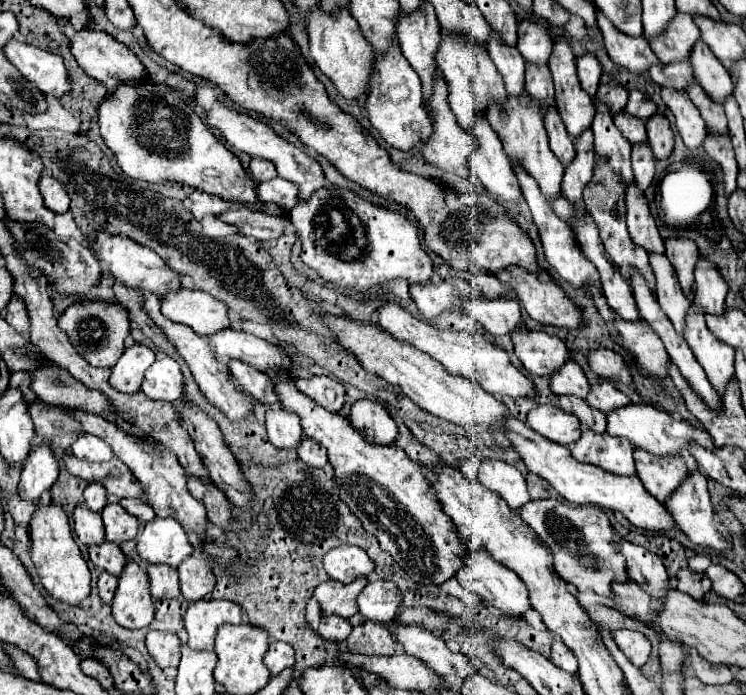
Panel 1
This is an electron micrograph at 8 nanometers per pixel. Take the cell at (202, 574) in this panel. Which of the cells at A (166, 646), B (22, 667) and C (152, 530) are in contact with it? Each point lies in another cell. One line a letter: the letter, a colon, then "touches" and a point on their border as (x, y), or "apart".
A: apart
B: apart
C: touches (183, 560)

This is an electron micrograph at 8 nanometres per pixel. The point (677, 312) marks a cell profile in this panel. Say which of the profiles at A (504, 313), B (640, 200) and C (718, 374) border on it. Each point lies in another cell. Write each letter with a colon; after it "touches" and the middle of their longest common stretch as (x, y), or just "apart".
A: apart
B: touches (656, 251)
C: touches (685, 315)

